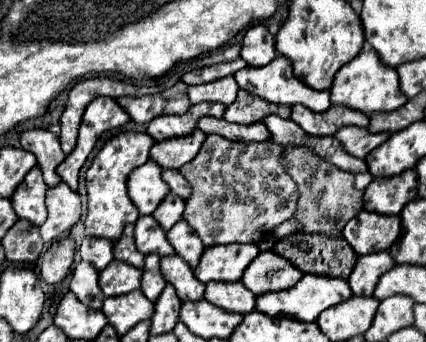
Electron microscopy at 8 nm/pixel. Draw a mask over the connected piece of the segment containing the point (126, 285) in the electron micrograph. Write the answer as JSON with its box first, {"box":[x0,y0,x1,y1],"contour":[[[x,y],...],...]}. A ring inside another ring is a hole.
{"box":[100,260,142,296],"contour":[[[112,260],[102,272],[100,272],[100,288],[104,296],[120,296],[124,292],[132,292],[140,288],[140,276],[142,270],[128,266],[126,262]]]}

